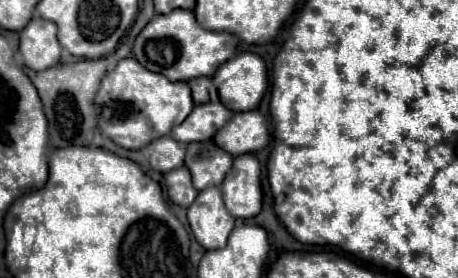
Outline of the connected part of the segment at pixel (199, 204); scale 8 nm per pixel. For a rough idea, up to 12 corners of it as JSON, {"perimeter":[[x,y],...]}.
{"perimeter":[[220,187],[188,207],[188,223],[204,249],[222,249],[234,217]]}

